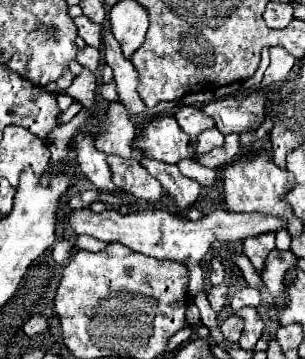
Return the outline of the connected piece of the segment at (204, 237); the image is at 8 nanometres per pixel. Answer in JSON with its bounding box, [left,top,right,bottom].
[69,209,283,297]

